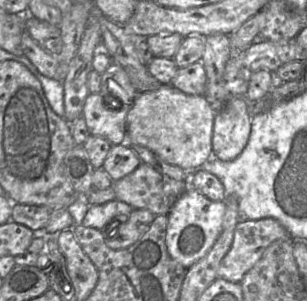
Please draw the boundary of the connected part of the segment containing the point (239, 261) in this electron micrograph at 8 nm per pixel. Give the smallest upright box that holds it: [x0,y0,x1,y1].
[217,218,290,283]

